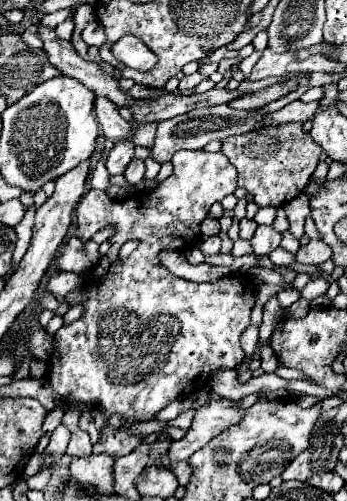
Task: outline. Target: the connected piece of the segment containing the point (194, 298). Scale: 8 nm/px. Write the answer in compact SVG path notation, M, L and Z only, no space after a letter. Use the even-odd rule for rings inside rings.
M181 150L173 156L173 174L159 184L155 192L135 194L125 202L115 202L101 190L89 190L77 206L77 236L91 238L93 230L101 230L107 224L115 226L115 236L111 238L111 250L101 262L91 268L85 278L85 288L89 292L89 302L85 302L85 314L65 324L57 330L55 348L51 354L51 366L47 384L61 396L67 406L77 404L97 404L105 410L105 420L111 416L121 416L123 424L119 428L103 424L101 440L93 446L93 452L109 454L113 458L125 456L145 440L145 436L133 434L131 424L153 420L159 410L177 400L185 390L195 390L197 384L209 382L211 374L219 368L237 368L243 360L243 350L239 344L241 332L249 326L249 316L253 310L255 286L247 276L229 274L217 282L191 282L171 274L165 266L159 264L159 250L173 248L183 250L185 242L199 238L199 226L209 214L211 204L221 202L227 194L233 194L237 188L237 170L221 152L205 150ZM127 240L139 240L139 248L127 258L119 260L119 248Z

